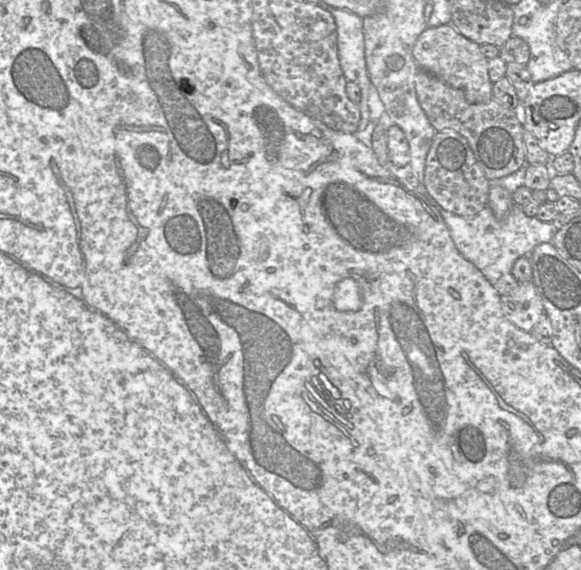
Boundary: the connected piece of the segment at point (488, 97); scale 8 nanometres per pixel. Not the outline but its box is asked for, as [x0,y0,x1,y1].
[412,24,493,103]

